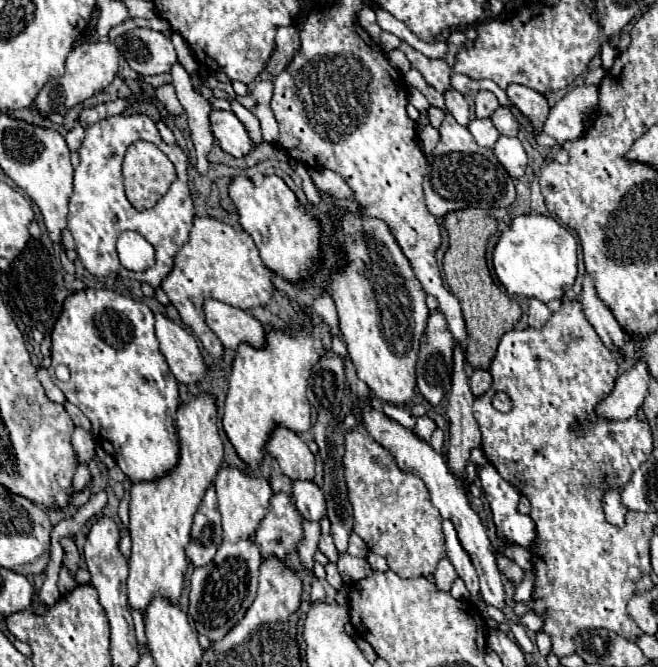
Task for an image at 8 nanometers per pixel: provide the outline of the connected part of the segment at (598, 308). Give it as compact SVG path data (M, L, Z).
M590 274L584 276L582 282L582 294L580 294L580 304L584 308L584 316L586 320L594 326L596 334L602 338L602 342L614 350L614 348L622 348L622 344L626 342L626 332L622 330L622 326L616 322L616 318L612 316L612 312L606 308L606 304L602 304L596 288L594 288L594 280Z

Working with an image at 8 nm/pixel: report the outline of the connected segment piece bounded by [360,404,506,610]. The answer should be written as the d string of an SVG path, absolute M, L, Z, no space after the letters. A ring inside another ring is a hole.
M376 404L372 408L368 408L368 410L364 410L360 414L360 418L362 418L366 430L370 432L370 436L394 454L394 458L396 458L396 462L398 462L398 466L402 470L418 474L424 480L424 484L426 484L426 488L430 492L432 504L440 510L442 518L452 520L456 532L458 532L458 540L460 540L462 548L466 550L466 554L470 556L470 560L472 560L472 564L474 564L474 568L478 572L482 600L488 606L496 606L498 610L504 610L504 606L506 606L506 592L504 592L504 584L502 584L502 578L500 578L502 574L500 574L498 564L496 564L496 552L494 552L494 548L492 548L492 544L490 544L490 540L486 536L486 528L482 526L480 516L470 508L470 500L466 496L466 490L448 472L442 454L436 452L434 448L430 448L424 440L418 440L412 430L408 430L408 428L400 426L398 422L390 420L388 416L384 416L384 412Z

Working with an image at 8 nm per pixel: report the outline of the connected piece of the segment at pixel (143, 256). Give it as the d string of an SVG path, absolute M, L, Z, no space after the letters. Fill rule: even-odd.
M124 232L116 242L116 250L120 256L120 264L126 270L144 272L155 263L155 251L152 244L146 242L138 232Z

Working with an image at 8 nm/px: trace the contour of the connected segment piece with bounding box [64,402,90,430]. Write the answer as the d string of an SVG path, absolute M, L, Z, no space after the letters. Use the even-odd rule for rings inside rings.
M66 402L64 408L66 408L66 412L70 414L70 418L72 418L72 422L74 422L76 426L80 426L80 428L84 428L84 430L90 430L90 422L88 422L88 418L86 418L74 404Z

